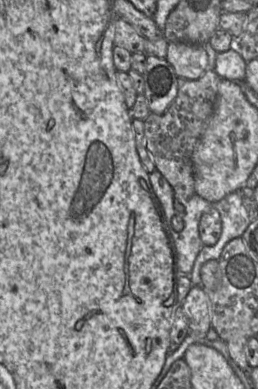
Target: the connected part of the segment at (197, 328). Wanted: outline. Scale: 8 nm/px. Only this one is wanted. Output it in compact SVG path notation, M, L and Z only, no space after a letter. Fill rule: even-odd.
M193 285L182 304L189 321L190 333L206 336L211 329L210 296L204 288Z

